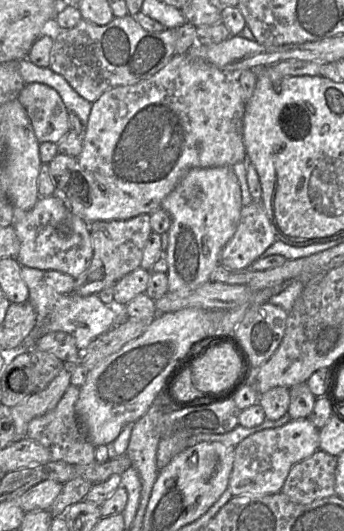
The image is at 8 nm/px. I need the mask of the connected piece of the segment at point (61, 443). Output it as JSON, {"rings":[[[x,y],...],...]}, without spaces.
{"rings":[[[71,384],[54,410],[32,419],[28,424],[27,438],[47,448],[51,454],[51,461],[64,461],[74,465],[96,462],[96,447],[89,441],[75,411],[79,390],[80,388]]]}

